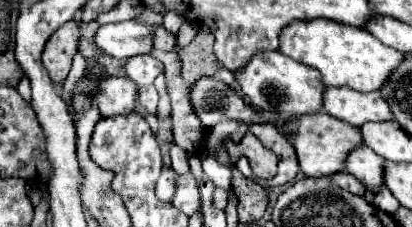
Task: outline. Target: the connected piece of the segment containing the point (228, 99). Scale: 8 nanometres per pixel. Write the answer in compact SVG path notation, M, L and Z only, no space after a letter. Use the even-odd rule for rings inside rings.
M217 77L197 79L195 85L191 85L189 99L203 127L213 127L223 119L243 123L265 123L265 115L261 111L255 111L251 105L247 105L235 89L231 89Z

